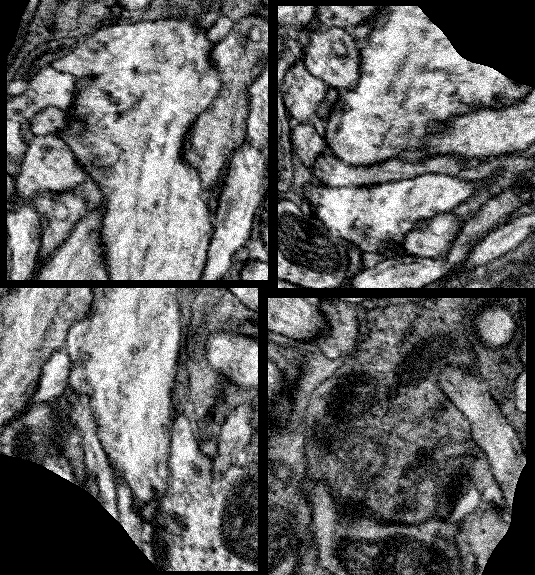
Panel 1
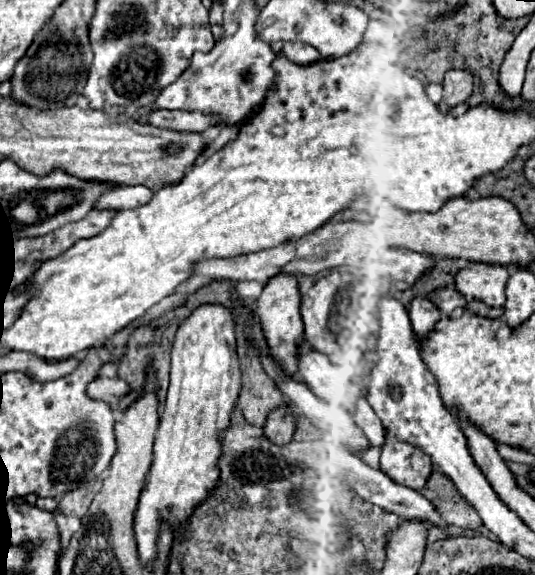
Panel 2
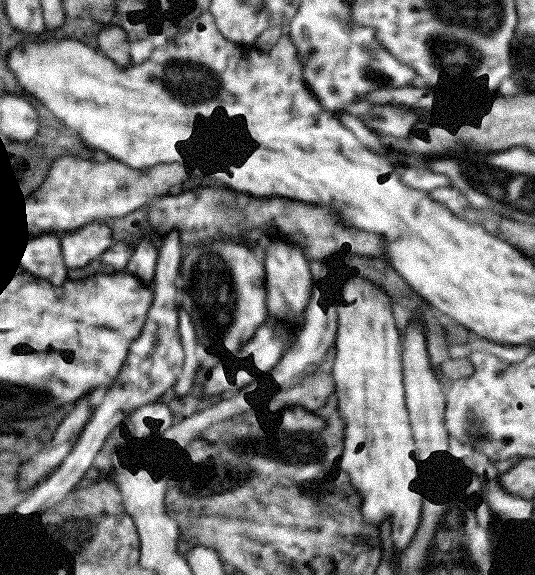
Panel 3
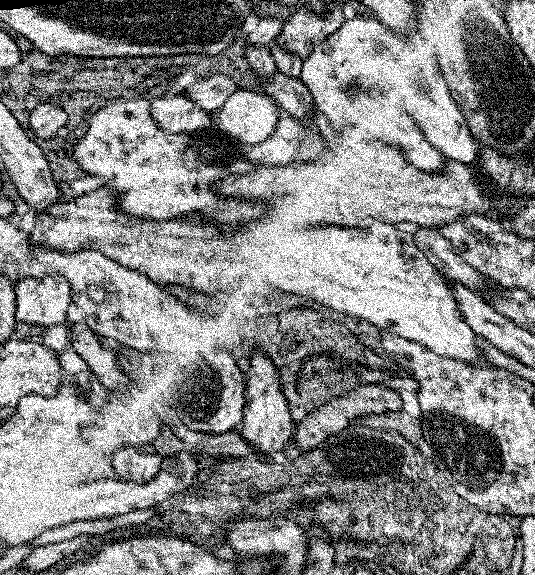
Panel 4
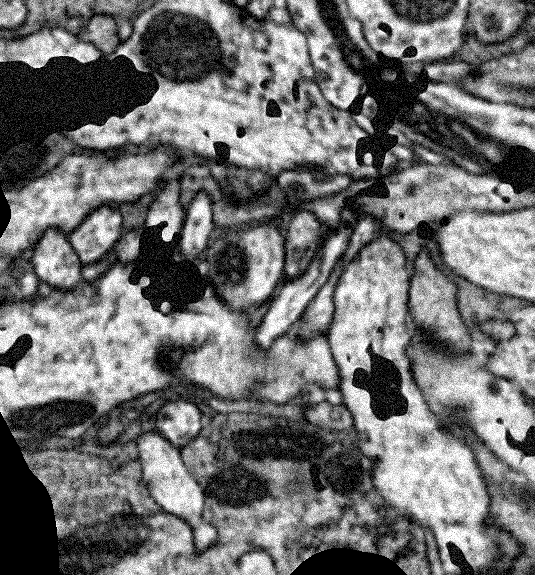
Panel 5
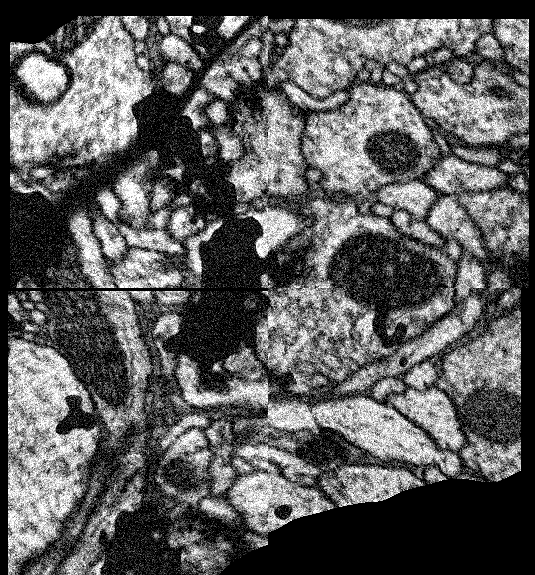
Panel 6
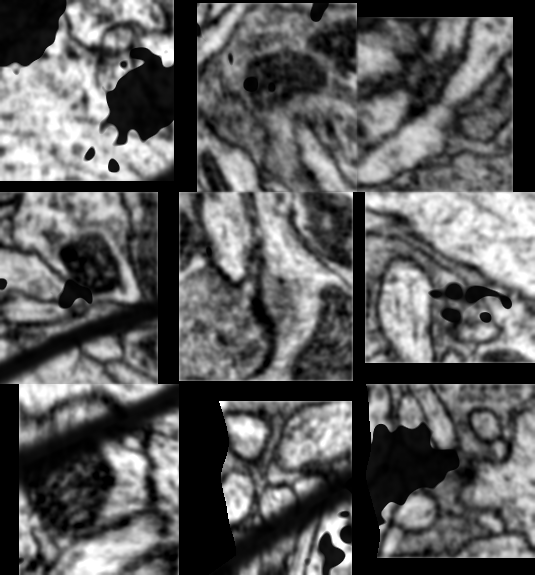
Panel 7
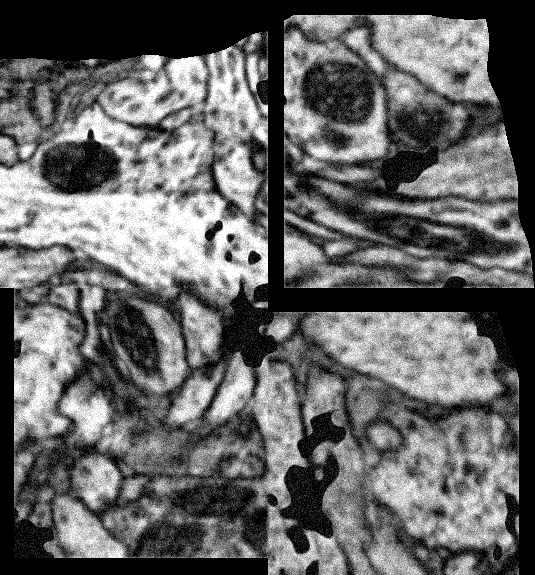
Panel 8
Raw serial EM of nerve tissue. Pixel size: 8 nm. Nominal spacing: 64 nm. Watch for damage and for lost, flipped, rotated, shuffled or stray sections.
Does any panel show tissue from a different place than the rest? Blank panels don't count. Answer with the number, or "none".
6

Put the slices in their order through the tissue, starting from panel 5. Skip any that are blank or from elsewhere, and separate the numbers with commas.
5, 8, 3, 2, 7, 1, 4

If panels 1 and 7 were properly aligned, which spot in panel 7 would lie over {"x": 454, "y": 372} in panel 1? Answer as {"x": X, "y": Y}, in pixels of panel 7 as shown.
{"x": 289, "y": 113}

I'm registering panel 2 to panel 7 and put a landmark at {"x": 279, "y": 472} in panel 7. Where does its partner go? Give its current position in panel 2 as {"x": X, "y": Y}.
{"x": 525, "y": 259}

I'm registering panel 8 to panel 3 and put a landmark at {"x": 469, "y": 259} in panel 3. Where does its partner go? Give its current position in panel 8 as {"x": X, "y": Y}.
{"x": 388, "y": 316}

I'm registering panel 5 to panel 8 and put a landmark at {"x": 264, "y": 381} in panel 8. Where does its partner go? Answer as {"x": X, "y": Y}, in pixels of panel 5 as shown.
{"x": 345, "y": 314}

